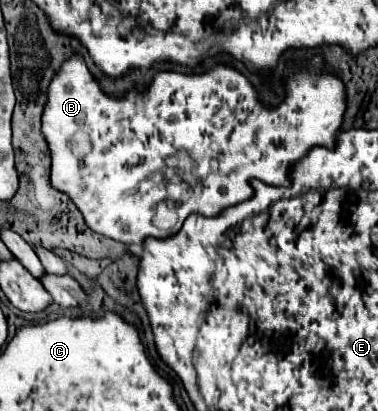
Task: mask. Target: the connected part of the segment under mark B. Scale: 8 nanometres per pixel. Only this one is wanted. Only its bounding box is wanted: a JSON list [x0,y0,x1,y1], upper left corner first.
[41,55,347,247]

